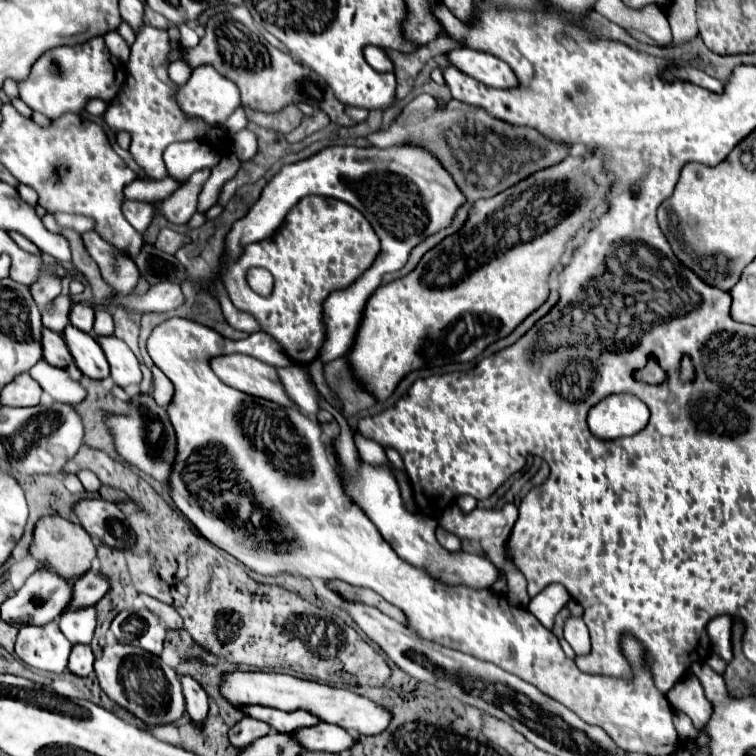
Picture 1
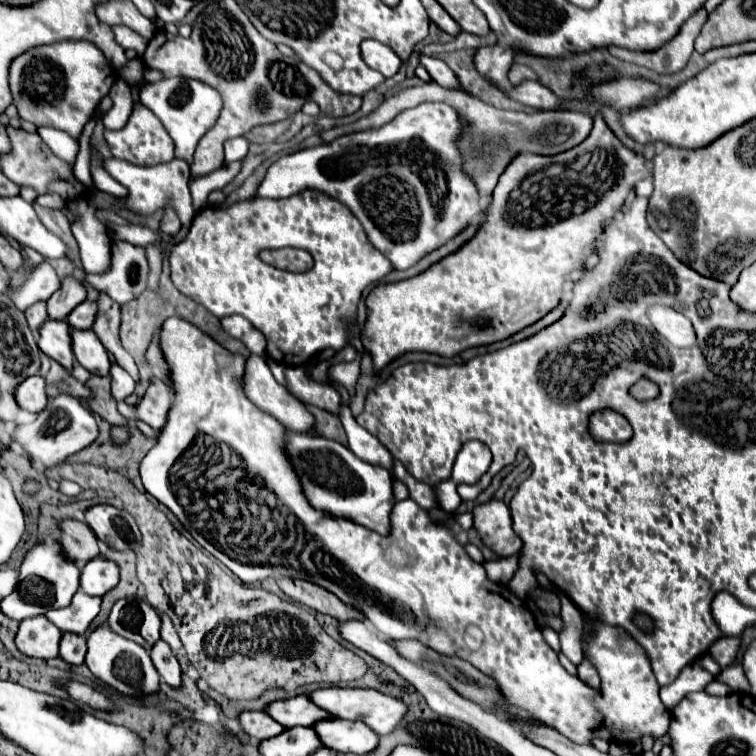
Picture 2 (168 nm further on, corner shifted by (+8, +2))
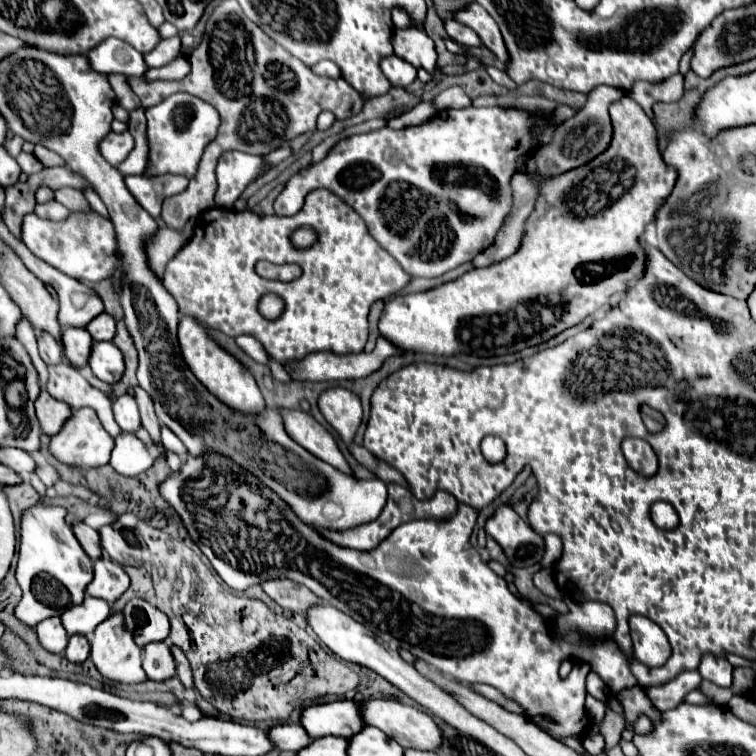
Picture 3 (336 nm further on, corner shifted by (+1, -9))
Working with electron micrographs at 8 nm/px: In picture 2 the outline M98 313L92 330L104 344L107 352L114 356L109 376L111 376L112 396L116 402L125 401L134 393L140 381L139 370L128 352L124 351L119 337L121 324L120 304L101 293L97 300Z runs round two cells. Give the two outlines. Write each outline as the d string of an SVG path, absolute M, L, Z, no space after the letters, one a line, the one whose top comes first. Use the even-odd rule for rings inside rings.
M101 293L97 300L98 313L92 330L98 336L100 342L104 344L107 352L114 356L114 363L120 365L128 375L139 383L139 370L135 361L128 352L124 351L119 337L121 324L120 304L114 302L106 294Z
M115 363L111 364L109 376L112 377L111 395L116 402L125 401L126 397L134 393L137 383L128 375L128 372L125 372L123 368L120 368L120 365Z

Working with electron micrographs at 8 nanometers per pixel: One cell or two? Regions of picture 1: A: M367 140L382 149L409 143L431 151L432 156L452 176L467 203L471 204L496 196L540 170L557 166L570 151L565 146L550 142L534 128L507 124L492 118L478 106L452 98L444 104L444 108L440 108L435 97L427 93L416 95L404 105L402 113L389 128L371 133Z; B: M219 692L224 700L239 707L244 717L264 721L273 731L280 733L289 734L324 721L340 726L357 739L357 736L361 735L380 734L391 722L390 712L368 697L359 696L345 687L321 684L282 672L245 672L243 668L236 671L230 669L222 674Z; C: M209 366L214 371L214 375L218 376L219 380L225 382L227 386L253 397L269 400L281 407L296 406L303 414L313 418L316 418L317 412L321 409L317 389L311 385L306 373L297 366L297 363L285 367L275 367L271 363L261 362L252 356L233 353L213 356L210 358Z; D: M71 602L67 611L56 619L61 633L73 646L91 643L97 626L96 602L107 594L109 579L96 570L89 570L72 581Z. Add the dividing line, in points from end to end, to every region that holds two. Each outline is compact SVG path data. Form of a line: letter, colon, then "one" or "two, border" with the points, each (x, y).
A: one
B: two, border (238, 706), (241, 704), (258, 704), (286, 711), (304, 709), (312, 713), (320, 721)
C: two, border (275, 367), (277, 378), (287, 398), (294, 405)
D: two, border (94, 607), (89, 605), (82, 606), (79, 609), (67, 610)

